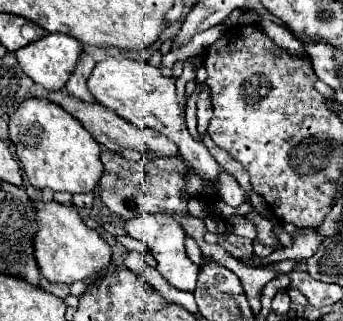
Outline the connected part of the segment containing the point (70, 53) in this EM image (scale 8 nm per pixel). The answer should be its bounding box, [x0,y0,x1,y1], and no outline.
[16,34,82,90]

